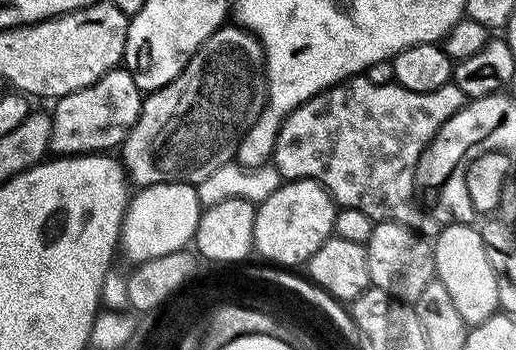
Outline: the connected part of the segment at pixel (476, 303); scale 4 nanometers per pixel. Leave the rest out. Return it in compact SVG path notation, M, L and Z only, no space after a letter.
M470 226L448 227L438 232L433 243L433 271L441 277L441 285L445 285L445 293L449 296L449 305L453 305L453 313L457 313L457 321L463 328L475 327L479 323L492 318L496 314L495 286L493 273L489 270L489 260L485 258L485 249L481 249L478 234Z

